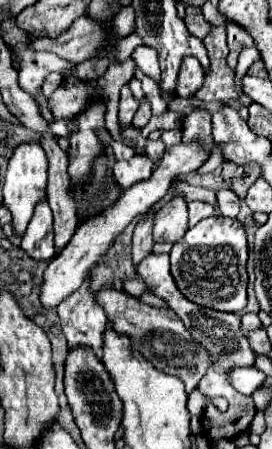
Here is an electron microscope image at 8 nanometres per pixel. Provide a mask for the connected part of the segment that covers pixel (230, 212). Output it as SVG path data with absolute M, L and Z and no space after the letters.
M218 190L218 204L220 204L220 212L226 218L236 218L240 212L240 198L236 196L236 192L232 190Z

